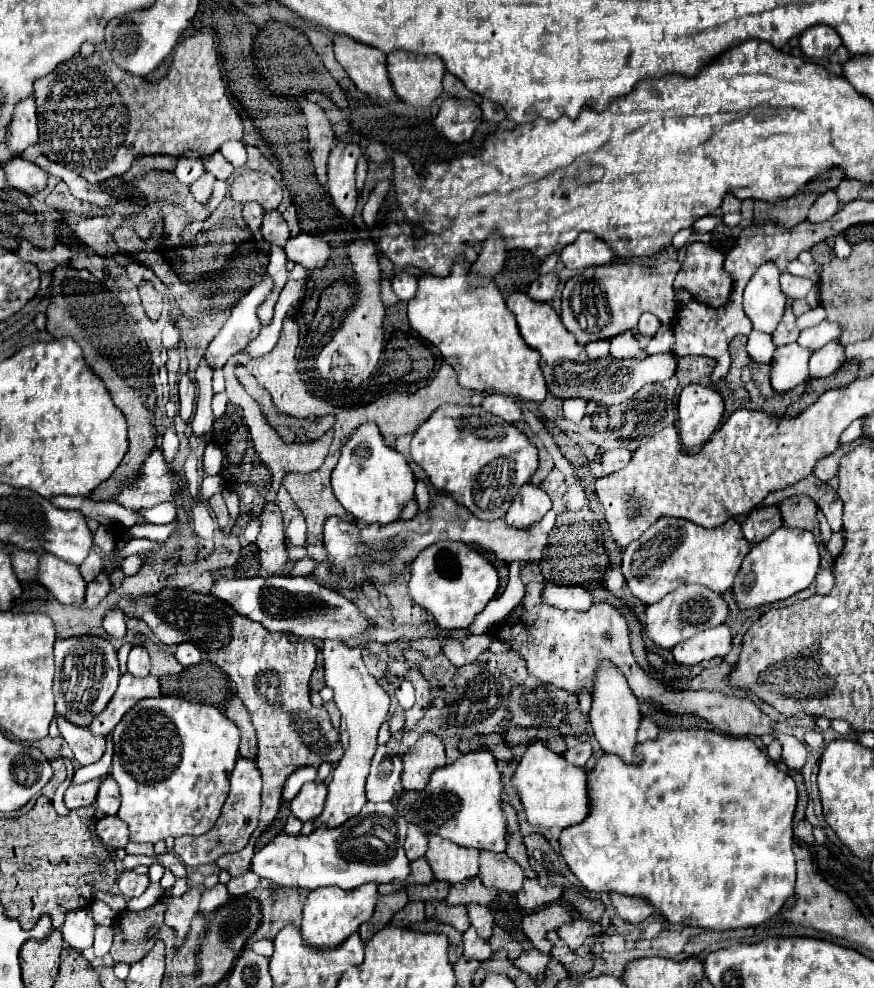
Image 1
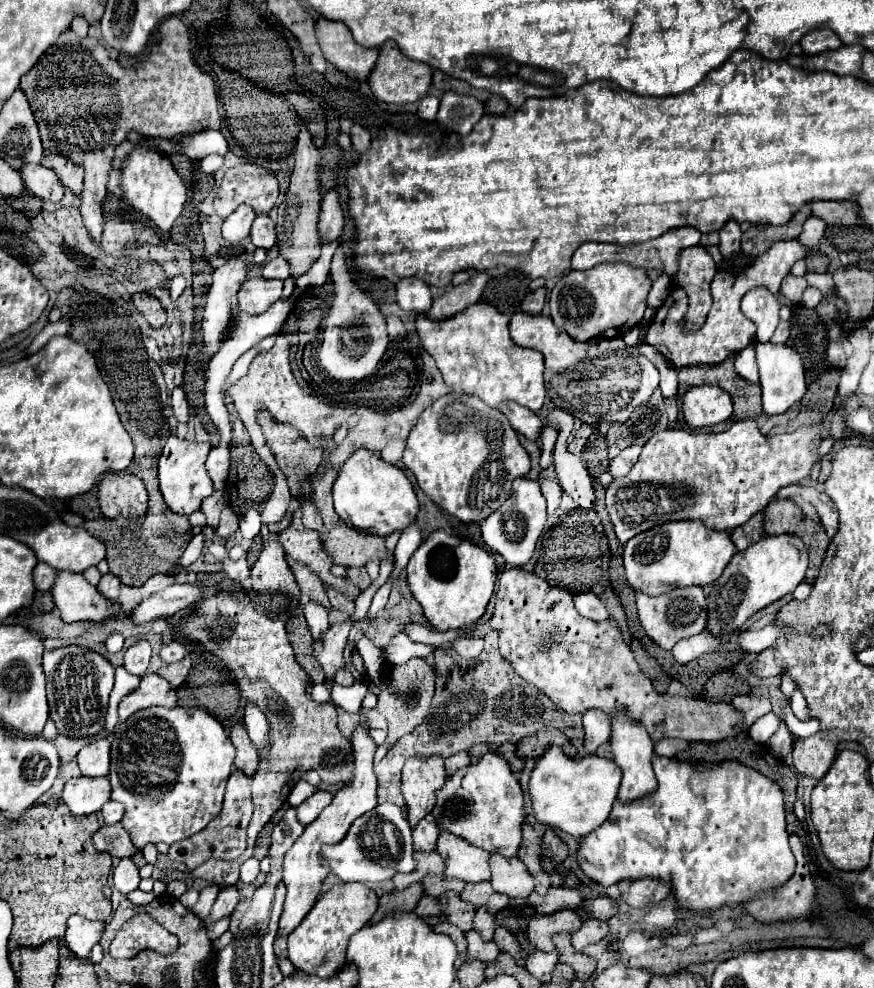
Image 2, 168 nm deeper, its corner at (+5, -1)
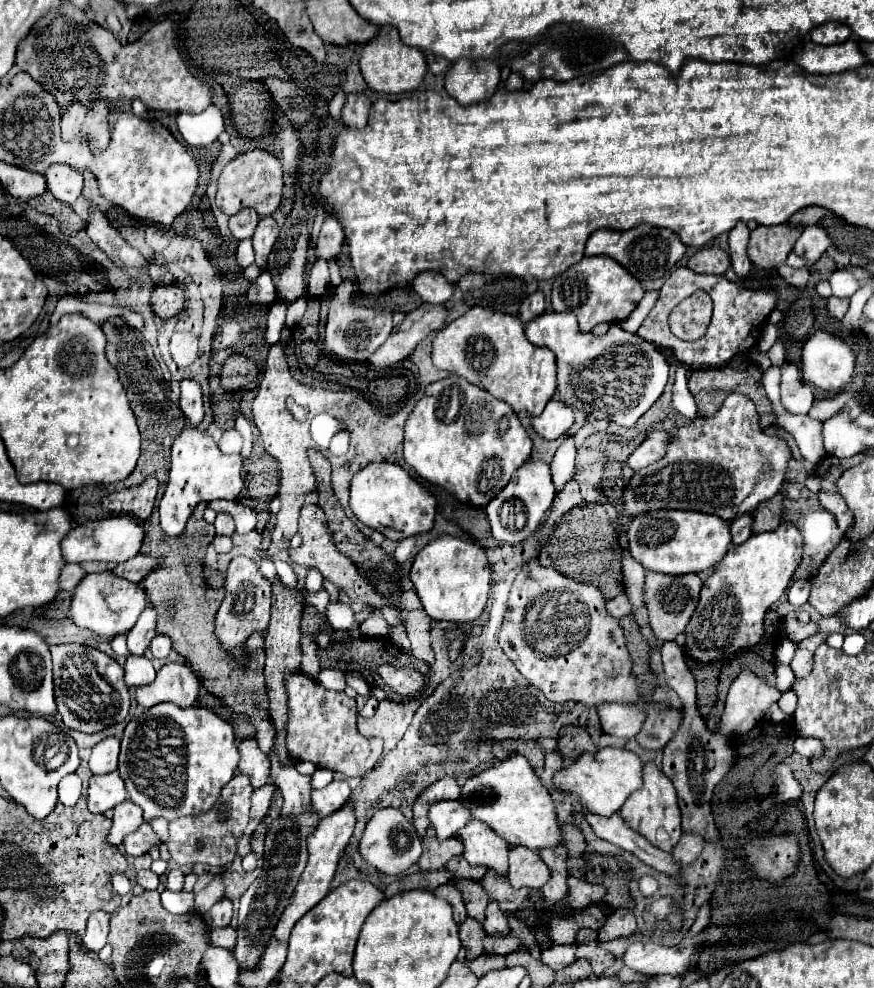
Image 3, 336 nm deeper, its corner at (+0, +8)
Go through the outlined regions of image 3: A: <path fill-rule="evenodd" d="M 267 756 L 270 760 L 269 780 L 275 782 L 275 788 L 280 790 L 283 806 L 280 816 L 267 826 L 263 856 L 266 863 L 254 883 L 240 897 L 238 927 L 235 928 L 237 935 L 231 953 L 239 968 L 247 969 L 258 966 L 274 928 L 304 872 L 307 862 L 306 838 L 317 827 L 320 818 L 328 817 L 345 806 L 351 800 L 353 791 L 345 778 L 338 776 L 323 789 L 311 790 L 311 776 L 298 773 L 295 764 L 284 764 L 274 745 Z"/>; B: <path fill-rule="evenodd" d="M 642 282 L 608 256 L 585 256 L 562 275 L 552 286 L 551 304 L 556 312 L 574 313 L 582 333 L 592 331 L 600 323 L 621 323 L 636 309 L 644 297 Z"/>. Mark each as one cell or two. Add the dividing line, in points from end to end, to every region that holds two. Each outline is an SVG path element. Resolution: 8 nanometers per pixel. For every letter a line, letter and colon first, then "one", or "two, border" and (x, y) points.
A: two, border (311, 790), (311, 806), (321, 817)
B: one

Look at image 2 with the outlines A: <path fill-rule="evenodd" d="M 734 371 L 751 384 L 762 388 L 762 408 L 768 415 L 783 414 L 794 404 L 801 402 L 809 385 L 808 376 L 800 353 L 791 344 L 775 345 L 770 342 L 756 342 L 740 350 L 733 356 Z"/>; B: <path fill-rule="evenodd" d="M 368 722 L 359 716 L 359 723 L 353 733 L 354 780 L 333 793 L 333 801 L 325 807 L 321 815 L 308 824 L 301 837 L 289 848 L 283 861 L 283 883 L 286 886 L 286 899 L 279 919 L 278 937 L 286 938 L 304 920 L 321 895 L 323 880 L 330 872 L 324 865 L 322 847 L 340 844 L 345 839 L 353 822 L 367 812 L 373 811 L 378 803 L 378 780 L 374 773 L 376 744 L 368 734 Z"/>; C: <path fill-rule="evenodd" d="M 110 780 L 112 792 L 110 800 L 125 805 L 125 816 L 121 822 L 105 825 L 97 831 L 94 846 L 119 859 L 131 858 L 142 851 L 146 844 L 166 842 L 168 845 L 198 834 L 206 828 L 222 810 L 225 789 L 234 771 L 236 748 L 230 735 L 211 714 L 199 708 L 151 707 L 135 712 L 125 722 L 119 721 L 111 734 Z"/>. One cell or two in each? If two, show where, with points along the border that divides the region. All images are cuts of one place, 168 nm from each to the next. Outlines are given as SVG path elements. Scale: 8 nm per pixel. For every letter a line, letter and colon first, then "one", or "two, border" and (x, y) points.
A: two, border (754, 344), (753, 350), (760, 384)
B: one
C: two, border (119, 823), (128, 831), (132, 843), (138, 849)

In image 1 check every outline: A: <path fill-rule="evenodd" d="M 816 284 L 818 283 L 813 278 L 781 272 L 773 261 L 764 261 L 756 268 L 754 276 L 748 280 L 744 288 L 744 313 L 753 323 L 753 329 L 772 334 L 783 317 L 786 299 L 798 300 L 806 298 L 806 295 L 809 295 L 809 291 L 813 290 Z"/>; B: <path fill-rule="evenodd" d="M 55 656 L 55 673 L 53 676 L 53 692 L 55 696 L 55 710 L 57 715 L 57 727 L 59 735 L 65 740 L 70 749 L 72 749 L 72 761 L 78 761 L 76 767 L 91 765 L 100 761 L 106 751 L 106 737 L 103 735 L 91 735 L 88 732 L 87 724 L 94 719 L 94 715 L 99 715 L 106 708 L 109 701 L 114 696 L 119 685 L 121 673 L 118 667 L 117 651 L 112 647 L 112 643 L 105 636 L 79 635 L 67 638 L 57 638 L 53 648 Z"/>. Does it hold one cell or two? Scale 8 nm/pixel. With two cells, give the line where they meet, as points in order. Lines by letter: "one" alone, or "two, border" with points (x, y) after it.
A: two, border (781, 272), (778, 275), (778, 282), (780, 290), (786, 298)
B: two, border (57, 714), (71, 722), (84, 728)

